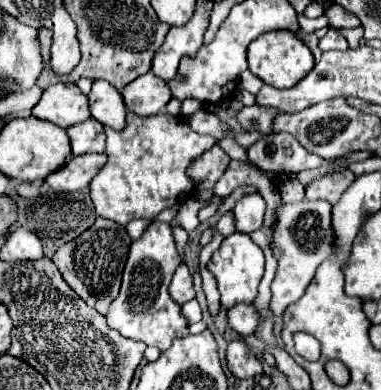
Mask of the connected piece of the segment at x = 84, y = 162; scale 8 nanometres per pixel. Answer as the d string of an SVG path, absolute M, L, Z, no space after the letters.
M81 154L69 160L61 170L47 176L47 184L57 192L75 192L95 178L95 174L105 166L105 154Z

